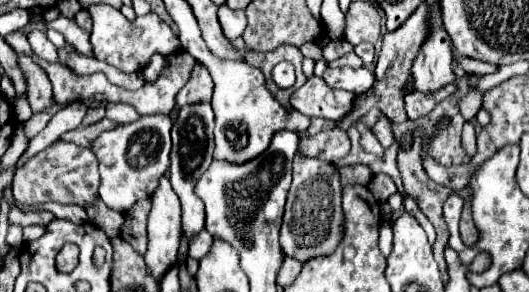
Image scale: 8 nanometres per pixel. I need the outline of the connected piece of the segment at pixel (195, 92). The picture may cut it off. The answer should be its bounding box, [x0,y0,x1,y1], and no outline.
[177,64,213,106]

